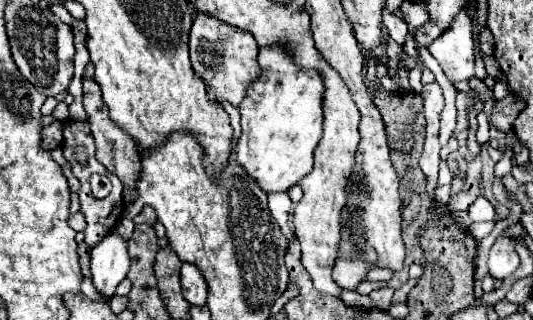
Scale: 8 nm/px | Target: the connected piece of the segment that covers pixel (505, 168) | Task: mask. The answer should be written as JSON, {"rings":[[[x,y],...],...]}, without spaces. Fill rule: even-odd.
{"rings":[[[507,148],[505,150],[503,158],[496,163],[494,167],[495,175],[498,178],[503,178],[503,176],[509,175],[512,170],[512,163],[511,159],[513,157],[513,151],[512,148]]]}

